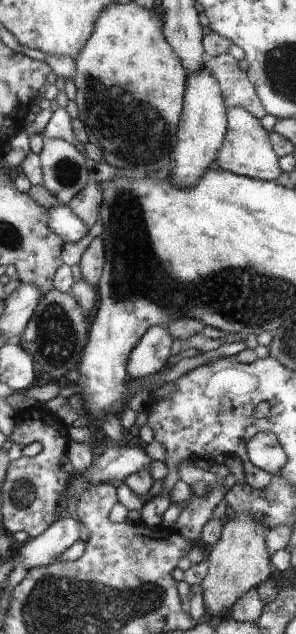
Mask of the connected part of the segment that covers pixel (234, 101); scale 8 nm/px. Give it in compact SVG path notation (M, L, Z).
M227 52L219 56L206 56L203 67L209 69L210 73L218 80L227 108L243 107L259 120L268 114L260 103L248 74L238 66L236 58Z

